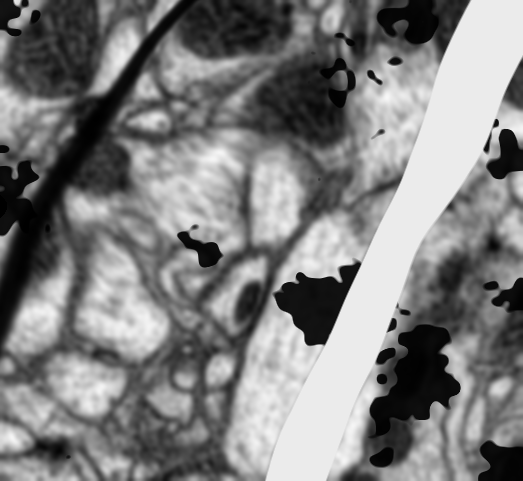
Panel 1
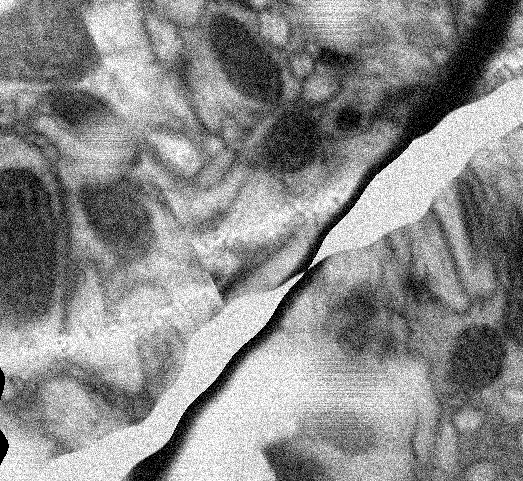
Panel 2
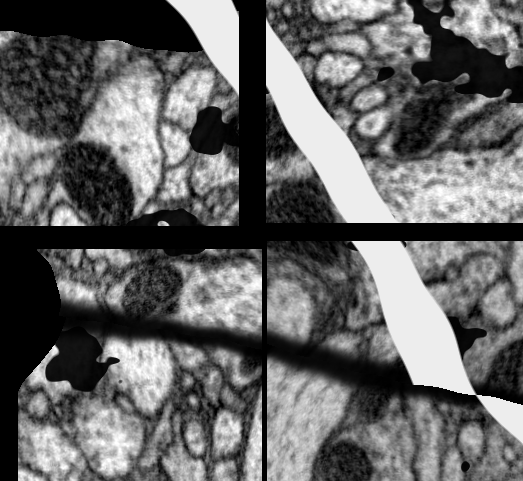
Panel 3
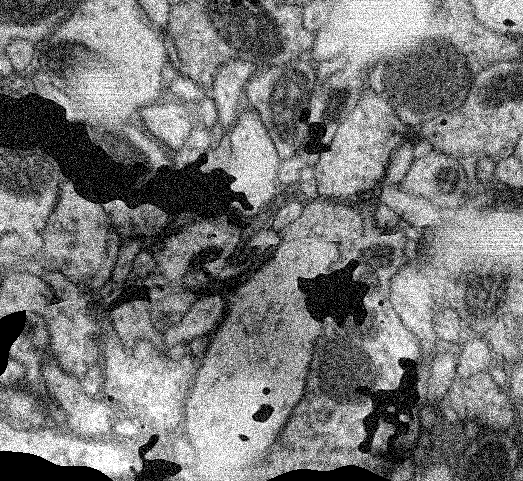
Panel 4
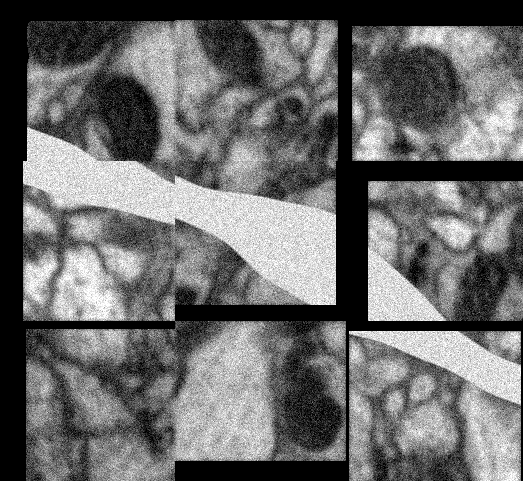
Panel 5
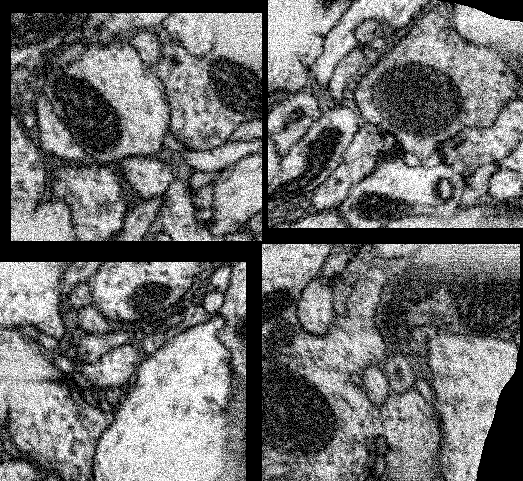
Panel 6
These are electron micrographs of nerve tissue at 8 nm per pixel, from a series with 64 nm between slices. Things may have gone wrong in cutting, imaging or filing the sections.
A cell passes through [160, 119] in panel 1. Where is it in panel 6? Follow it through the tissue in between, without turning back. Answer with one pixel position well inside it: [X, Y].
[149, 177]

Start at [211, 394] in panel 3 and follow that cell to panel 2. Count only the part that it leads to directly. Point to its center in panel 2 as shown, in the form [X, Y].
[178, 348]

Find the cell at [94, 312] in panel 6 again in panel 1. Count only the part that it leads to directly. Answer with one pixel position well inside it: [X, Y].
[219, 341]

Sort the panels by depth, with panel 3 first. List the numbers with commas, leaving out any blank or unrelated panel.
3, 1, 2, 4, 5, 6

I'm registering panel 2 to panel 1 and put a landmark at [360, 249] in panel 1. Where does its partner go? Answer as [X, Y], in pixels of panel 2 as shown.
[321, 287]

